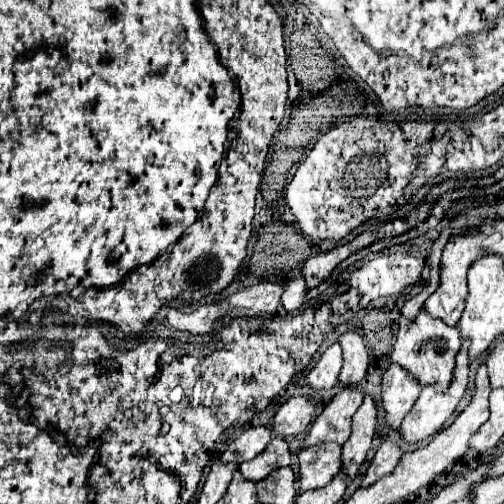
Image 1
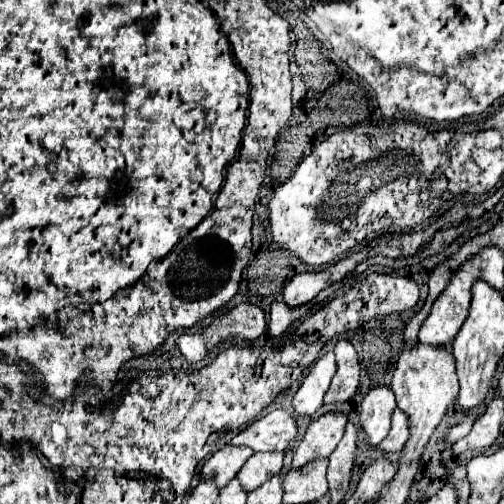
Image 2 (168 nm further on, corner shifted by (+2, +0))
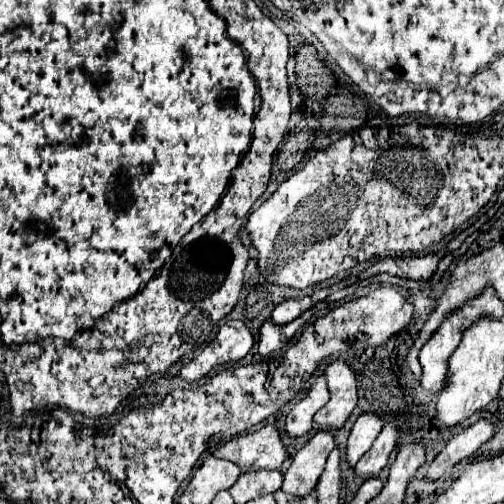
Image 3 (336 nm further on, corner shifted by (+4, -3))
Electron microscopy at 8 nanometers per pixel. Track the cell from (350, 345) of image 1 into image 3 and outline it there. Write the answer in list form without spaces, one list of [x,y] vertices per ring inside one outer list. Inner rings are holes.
[[[332,359],[326,367],[326,379],[330,389],[330,401],[314,415],[314,423],[316,429],[336,431],[344,425],[352,409],[356,407],[356,377],[348,363],[344,363],[342,359]]]

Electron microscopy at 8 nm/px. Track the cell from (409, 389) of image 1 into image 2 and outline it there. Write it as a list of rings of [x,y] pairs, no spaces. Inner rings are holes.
[[[386,386],[372,388],[364,396],[360,404],[360,424],[366,434],[366,442],[370,446],[380,444],[380,440],[388,436],[390,416],[394,408],[396,408],[396,400],[392,396],[392,390]]]

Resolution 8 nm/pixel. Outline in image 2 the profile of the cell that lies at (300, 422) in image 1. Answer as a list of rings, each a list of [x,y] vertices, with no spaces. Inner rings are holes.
[[[276,408],[262,416],[260,420],[254,420],[240,434],[236,434],[230,440],[230,444],[248,446],[254,452],[286,452],[294,438],[296,438],[294,418],[286,410]]]

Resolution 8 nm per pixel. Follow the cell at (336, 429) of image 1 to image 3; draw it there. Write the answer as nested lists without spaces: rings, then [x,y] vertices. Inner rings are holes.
[[[316,431],[312,439],[294,455],[292,465],[284,475],[282,491],[294,497],[308,495],[316,487],[318,477],[324,471],[326,457],[334,447],[336,441],[330,431]]]

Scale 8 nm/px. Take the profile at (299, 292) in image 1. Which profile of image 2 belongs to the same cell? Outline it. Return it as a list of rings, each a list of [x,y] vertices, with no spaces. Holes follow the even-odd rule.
[[[282,300],[272,302],[270,306],[270,322],[268,322],[268,336],[280,336],[292,324],[292,308],[288,308]]]

